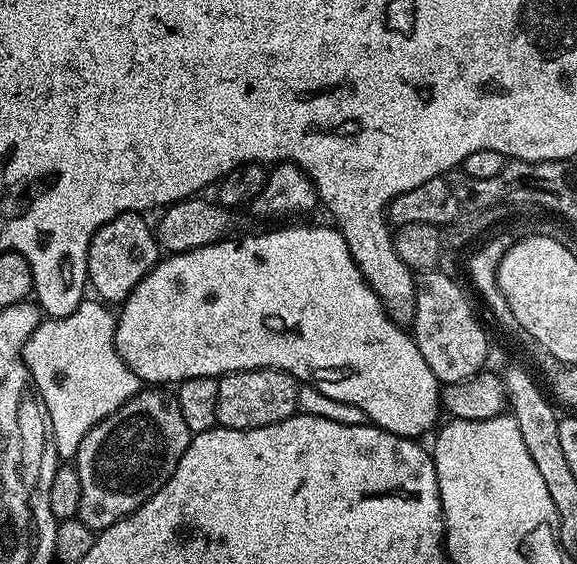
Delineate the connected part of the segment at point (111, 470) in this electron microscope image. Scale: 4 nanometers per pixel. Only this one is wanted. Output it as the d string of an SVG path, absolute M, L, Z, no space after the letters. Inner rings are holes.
M143 388L117 412L105 416L81 440L73 459L81 476L78 518L93 531L108 530L129 516L169 480L189 448L192 432L181 417L181 404L167 388Z

